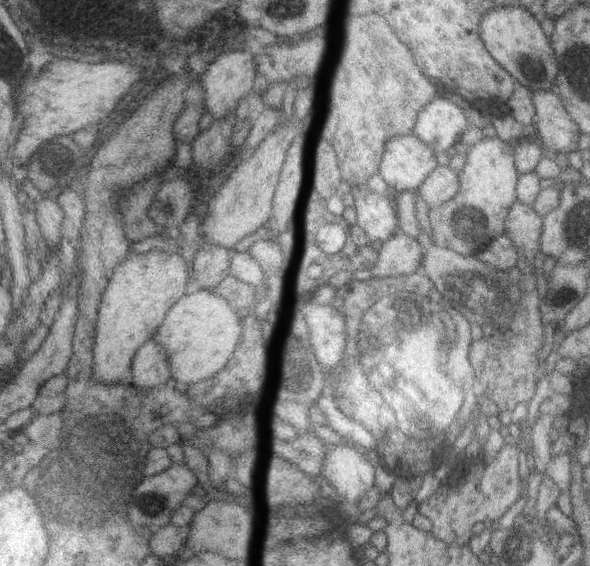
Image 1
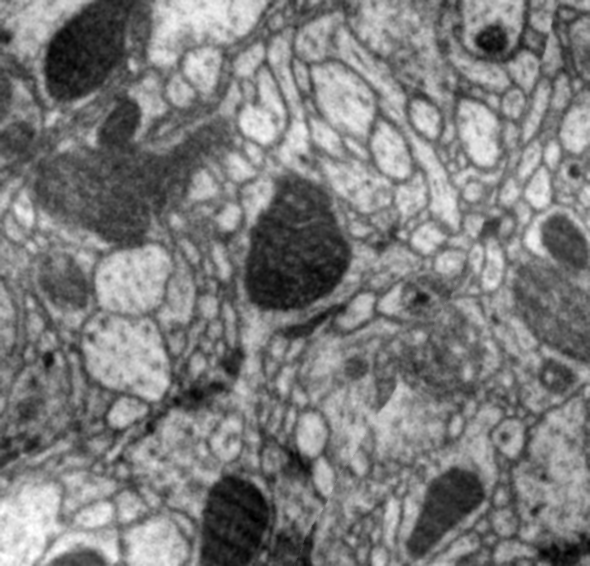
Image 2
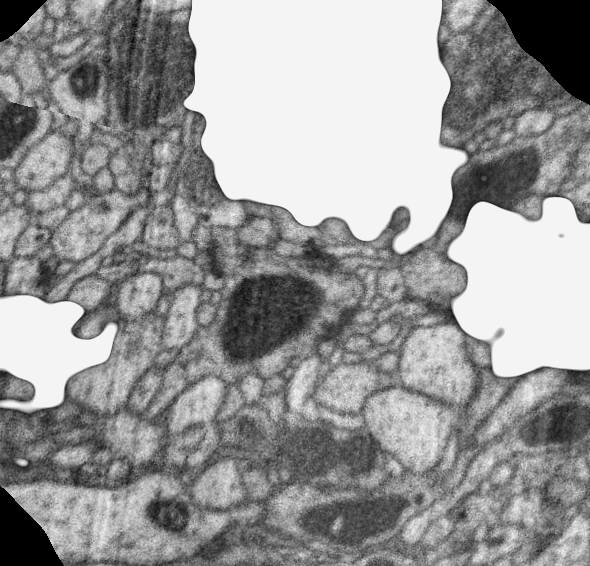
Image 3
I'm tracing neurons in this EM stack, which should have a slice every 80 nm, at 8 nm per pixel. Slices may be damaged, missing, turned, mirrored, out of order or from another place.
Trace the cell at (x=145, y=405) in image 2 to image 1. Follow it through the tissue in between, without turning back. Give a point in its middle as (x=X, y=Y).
(x=149, y=371)

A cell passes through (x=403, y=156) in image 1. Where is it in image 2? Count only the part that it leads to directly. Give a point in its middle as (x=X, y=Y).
(x=391, y=154)

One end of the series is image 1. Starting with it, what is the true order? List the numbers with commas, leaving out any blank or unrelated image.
1, 3, 2

